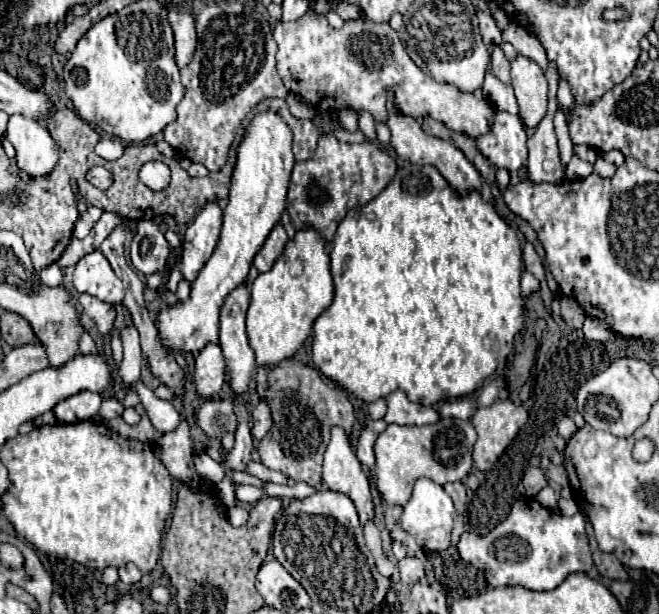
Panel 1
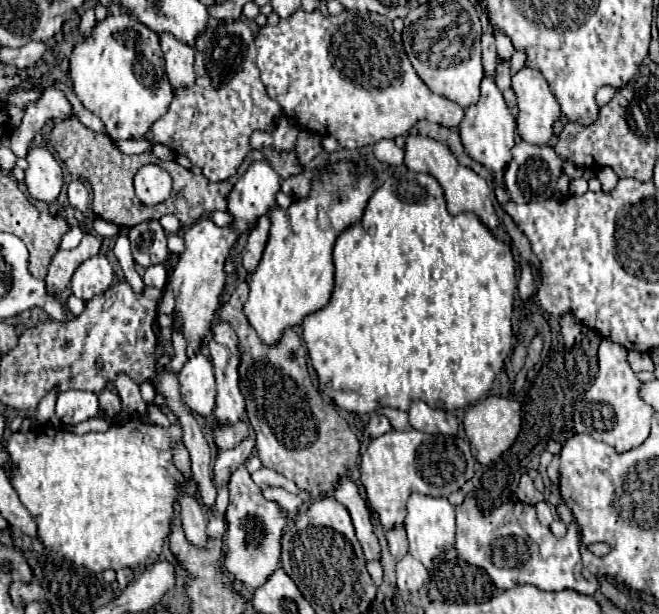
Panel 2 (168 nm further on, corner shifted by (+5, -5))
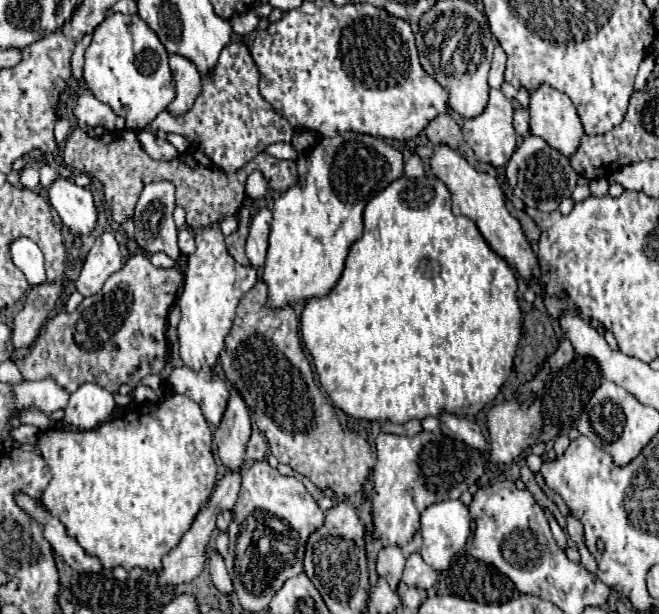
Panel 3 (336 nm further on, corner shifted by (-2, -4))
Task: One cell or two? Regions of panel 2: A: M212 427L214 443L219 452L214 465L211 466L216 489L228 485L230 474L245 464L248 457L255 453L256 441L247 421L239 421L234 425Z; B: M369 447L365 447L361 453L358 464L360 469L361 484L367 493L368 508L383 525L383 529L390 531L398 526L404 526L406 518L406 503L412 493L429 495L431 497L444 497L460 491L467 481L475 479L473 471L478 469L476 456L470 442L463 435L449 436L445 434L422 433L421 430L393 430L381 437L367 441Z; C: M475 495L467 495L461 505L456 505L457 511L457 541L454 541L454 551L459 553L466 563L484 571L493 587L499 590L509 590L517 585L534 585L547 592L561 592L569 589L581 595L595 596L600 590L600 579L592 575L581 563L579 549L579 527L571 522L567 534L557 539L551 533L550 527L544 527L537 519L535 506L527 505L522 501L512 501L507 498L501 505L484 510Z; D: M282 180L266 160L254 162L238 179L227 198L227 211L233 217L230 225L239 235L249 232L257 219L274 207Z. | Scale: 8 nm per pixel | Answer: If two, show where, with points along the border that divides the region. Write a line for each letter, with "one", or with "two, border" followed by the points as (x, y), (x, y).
A: two, border (250, 433), (232, 449), (219, 450)
B: one
C: one
D: one

